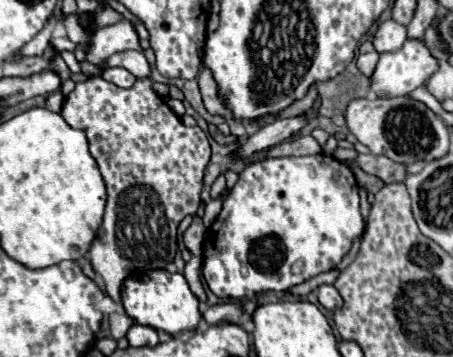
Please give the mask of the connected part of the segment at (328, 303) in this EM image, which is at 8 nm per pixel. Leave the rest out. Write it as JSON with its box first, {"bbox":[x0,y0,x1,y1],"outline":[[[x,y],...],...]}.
{"bbox":[318,284,344,312],"outline":[[[324,284],[324,286],[318,288],[318,300],[320,300],[320,304],[326,310],[332,310],[332,312],[338,310],[344,304],[344,300],[340,298],[340,292],[334,286],[328,286],[328,284]]]}

